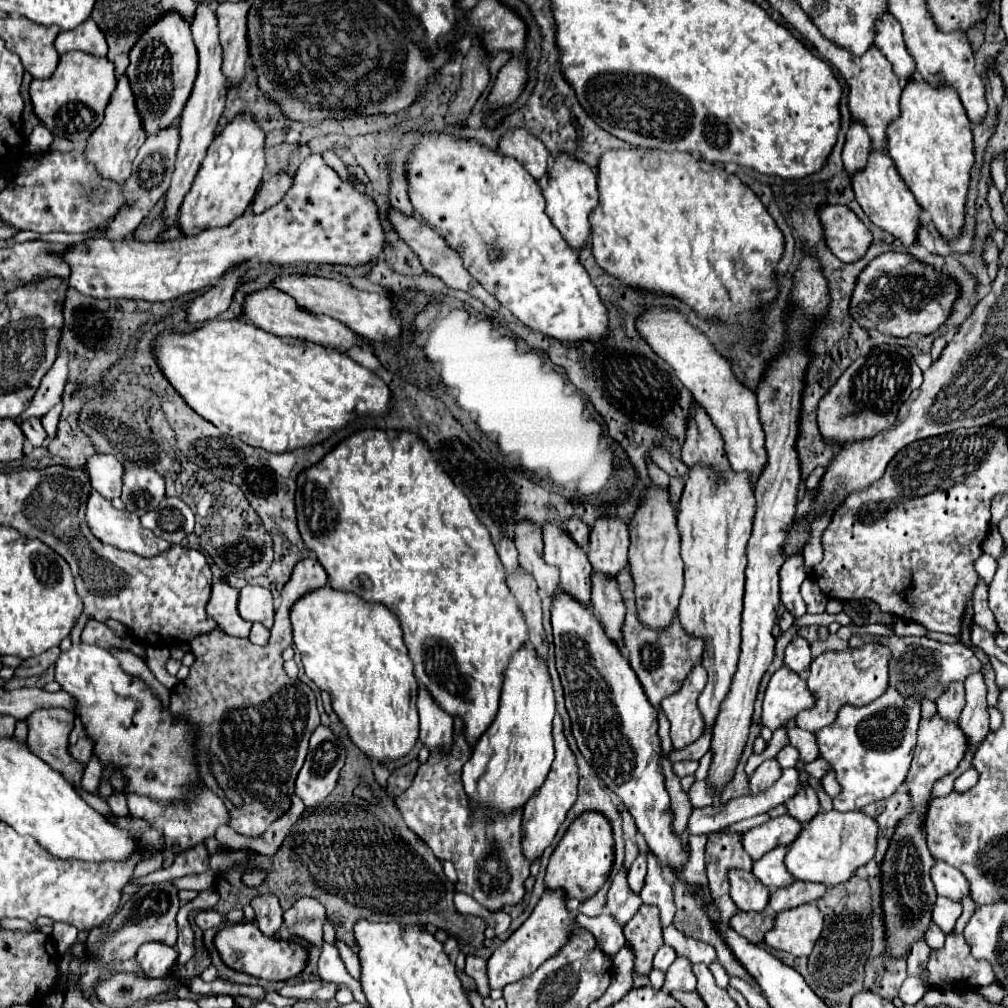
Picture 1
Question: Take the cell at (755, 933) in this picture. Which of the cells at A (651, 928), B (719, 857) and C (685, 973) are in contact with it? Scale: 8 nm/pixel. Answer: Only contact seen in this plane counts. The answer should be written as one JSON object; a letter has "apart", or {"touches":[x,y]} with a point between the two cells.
{"A":"apart","B":{"touches":[731,917]},"C":"apart"}

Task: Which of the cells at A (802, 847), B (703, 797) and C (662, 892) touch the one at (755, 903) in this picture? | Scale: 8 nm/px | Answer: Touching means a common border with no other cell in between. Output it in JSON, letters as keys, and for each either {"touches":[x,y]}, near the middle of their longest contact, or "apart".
{"A":"apart","B":"apart","C":"apart"}

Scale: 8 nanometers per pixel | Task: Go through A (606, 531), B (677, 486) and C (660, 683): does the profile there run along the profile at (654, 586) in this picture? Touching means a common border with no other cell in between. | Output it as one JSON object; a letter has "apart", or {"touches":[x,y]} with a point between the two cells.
{"A":{"touches":[628,546]},"B":{"touches":[670,498]},"C":{"touches":[636,609]}}

